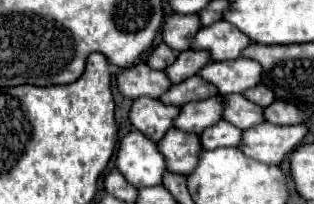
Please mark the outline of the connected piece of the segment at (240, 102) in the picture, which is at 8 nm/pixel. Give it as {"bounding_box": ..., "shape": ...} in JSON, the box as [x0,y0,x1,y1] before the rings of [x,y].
{"bounding_box":[222,94,264,130],"shape":[[[226,94],[224,98],[224,114],[222,118],[234,124],[240,130],[256,126],[256,122],[264,122],[262,108],[246,100],[242,94]]]}

